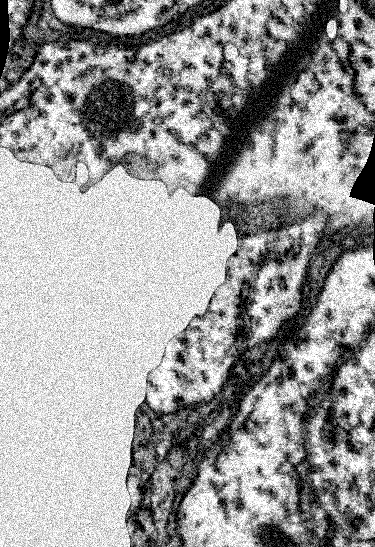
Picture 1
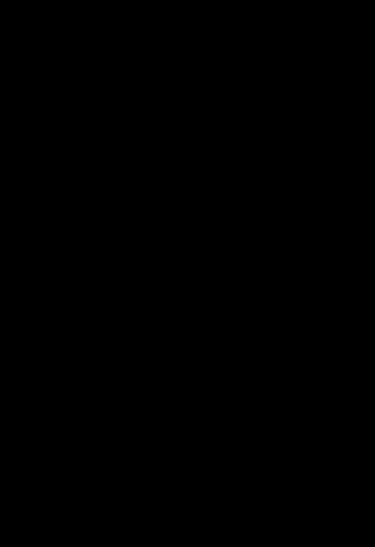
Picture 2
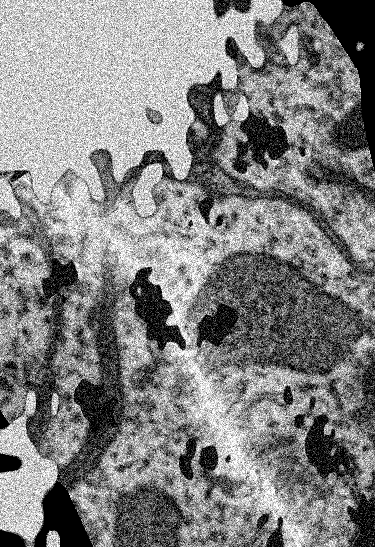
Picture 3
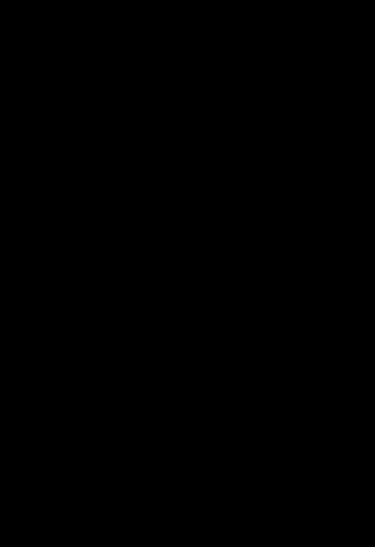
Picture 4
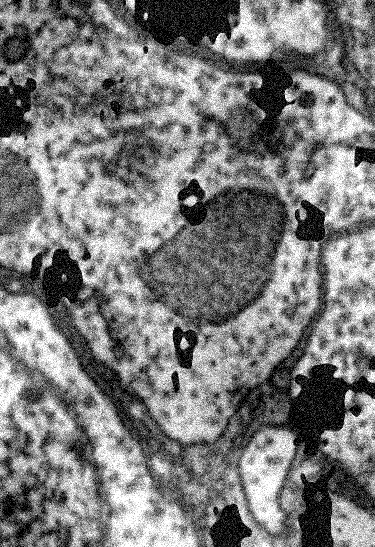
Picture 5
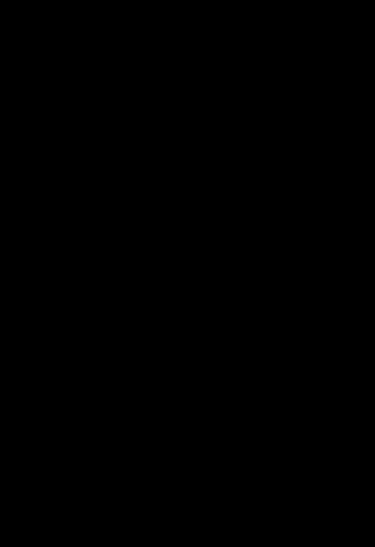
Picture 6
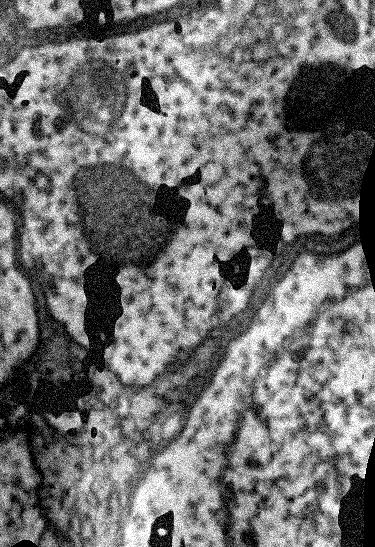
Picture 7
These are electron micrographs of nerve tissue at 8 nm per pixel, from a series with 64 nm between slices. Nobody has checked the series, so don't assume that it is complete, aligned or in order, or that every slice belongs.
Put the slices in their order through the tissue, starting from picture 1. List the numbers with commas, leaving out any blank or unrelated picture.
1, 3, 5, 7

